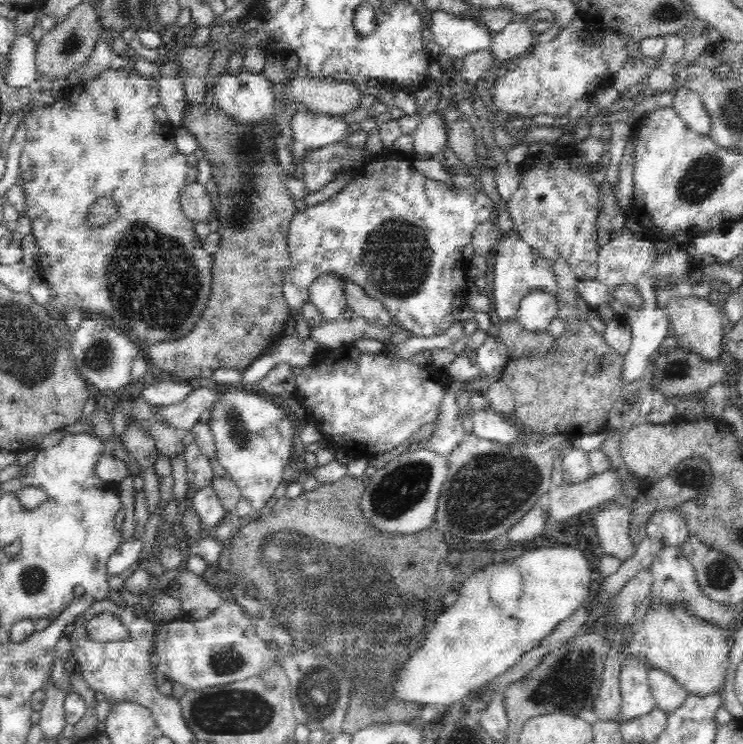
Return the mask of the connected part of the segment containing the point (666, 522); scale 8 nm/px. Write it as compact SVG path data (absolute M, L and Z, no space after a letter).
M664 510L658 514L652 514L646 524L648 538L662 540L668 546L676 546L682 550L682 544L690 536L690 530L684 522L684 516L676 510Z

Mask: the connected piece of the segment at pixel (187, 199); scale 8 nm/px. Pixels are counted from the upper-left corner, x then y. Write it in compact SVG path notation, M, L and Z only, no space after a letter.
M190 184L184 190L180 190L180 204L186 214L194 224L196 222L208 222L214 220L216 206L212 204L212 196L204 188L204 184Z

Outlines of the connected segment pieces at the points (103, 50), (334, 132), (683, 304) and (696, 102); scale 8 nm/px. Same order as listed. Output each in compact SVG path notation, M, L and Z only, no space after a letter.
M102 34L96 42L96 50L92 52L92 56L88 56L86 64L80 68L80 82L90 82L92 78L96 78L98 74L102 74L104 70L120 70L120 68L128 68L138 72L144 78L154 78L156 82L162 78L160 74L160 66L154 64L152 60L138 60L136 64L130 64L130 56L120 56L112 52L112 36L110 34Z
M300 112L292 116L290 122L294 142L302 142L304 148L318 150L328 144L342 144L350 134L350 124L344 118L326 116L326 114L308 114Z
M676 298L672 304L664 308L670 314L670 324L674 328L674 334L678 338L680 348L688 352L700 354L704 360L722 360L724 358L724 332L726 332L726 316L720 312L718 304L710 304L708 298Z
M674 88L676 98L674 98L674 112L678 114L678 118L694 132L694 134L702 134L708 136L712 130L712 120L702 104L702 98L698 96L698 92L690 90L690 88Z

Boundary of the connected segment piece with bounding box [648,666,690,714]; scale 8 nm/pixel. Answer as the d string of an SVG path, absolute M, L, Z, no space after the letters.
M652 668L648 672L648 684L650 690L654 694L656 700L656 708L662 710L664 714L672 714L674 710L678 710L680 704L684 704L684 700L690 696L676 680L672 674Z

